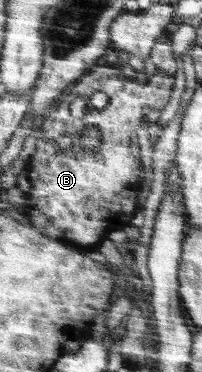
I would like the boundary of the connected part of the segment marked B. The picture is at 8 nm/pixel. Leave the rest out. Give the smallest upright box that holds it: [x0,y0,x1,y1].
[18,65,173,247]

